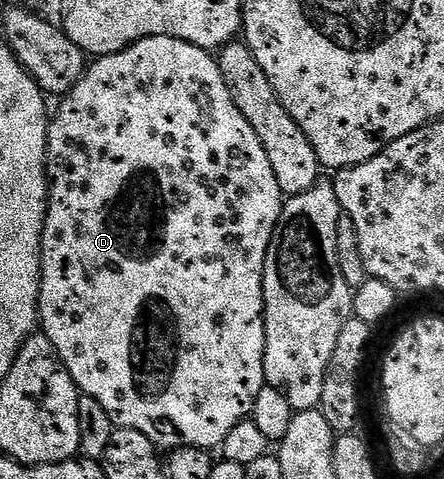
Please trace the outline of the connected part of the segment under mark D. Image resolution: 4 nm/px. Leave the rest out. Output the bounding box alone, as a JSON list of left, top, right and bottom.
[40,37,286,453]

